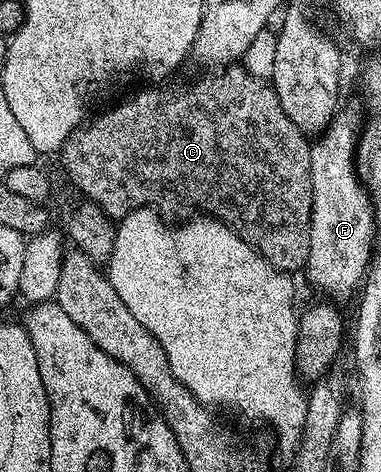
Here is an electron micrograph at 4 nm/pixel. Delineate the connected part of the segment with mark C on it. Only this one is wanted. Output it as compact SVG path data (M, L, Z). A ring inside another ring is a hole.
M227 65L216 75L207 75L204 79L196 81L192 87L184 89L180 95L167 99L163 103L163 95L159 91L139 91L132 99L116 105L112 111L103 111L99 116L88 118L82 125L76 127L71 136L63 142L61 156L63 155L63 167L71 178L71 183L79 187L78 194L86 197L90 202L96 203L104 214L112 221L118 221L137 207L159 205L166 195L179 194L187 203L200 207L200 212L208 216L222 220L228 227L244 239L250 247L262 255L269 265L284 273L295 273L307 262L309 253L309 229L311 228L311 214L313 213L313 181L311 180L311 143L308 136L304 135L297 125L285 115L285 109L281 109L281 101L277 101L277 93L266 78L259 78L249 73L242 65Z

